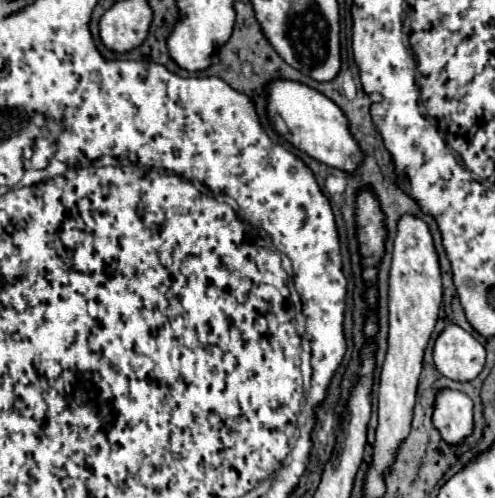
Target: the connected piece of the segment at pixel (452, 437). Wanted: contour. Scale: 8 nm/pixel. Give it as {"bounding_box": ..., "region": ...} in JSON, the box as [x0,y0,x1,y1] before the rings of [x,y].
{"bounding_box":[432,390,472,444],"region":[[[460,390],[436,392],[432,422],[448,444],[462,442],[472,432],[472,400]]]}

